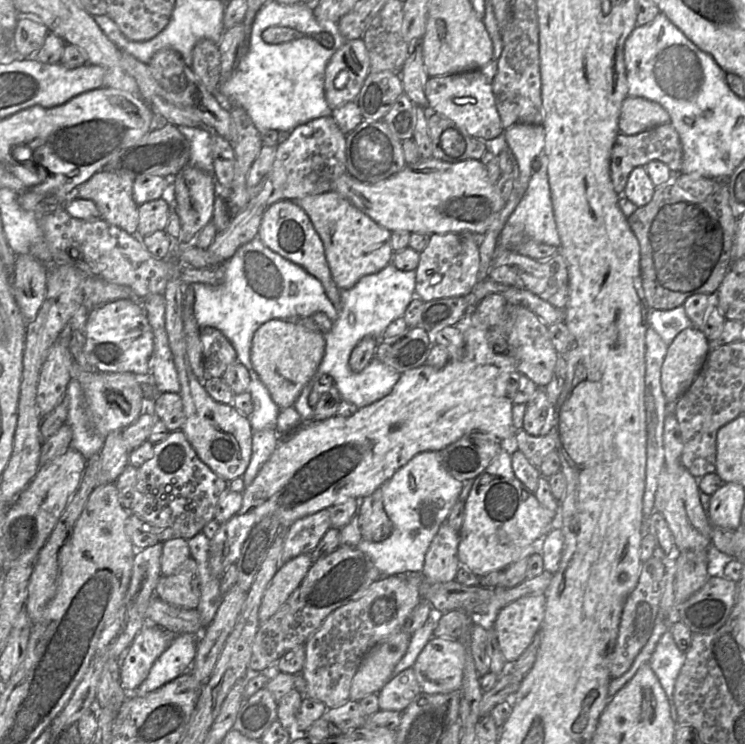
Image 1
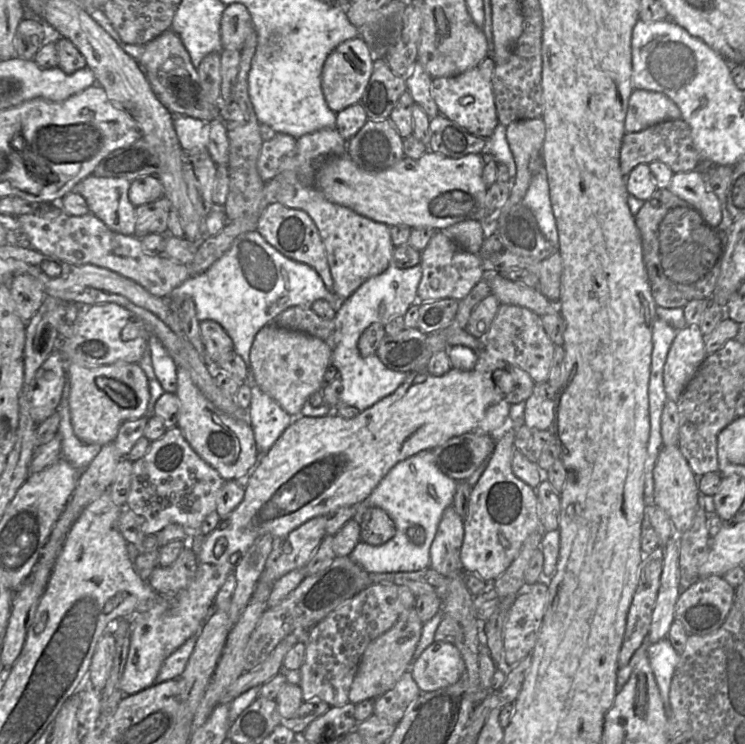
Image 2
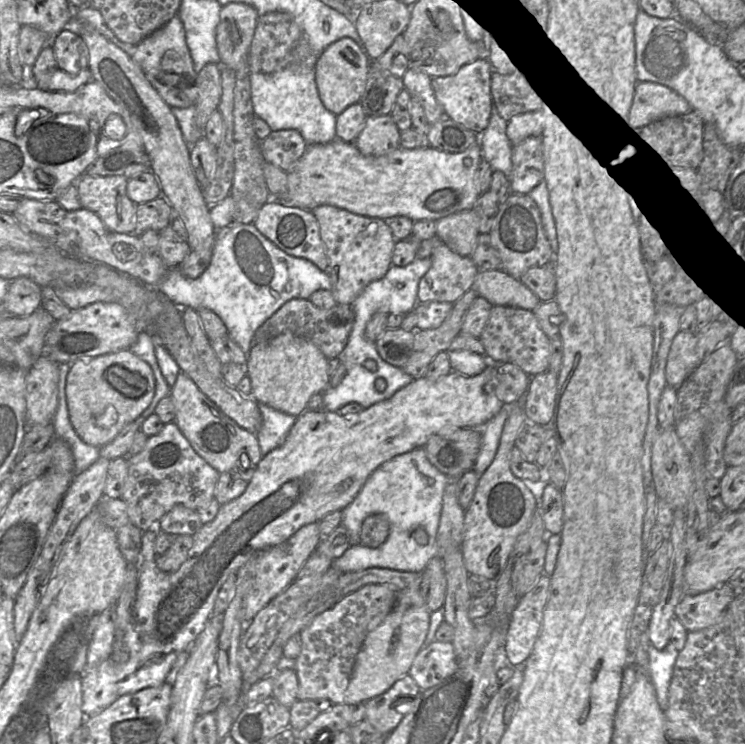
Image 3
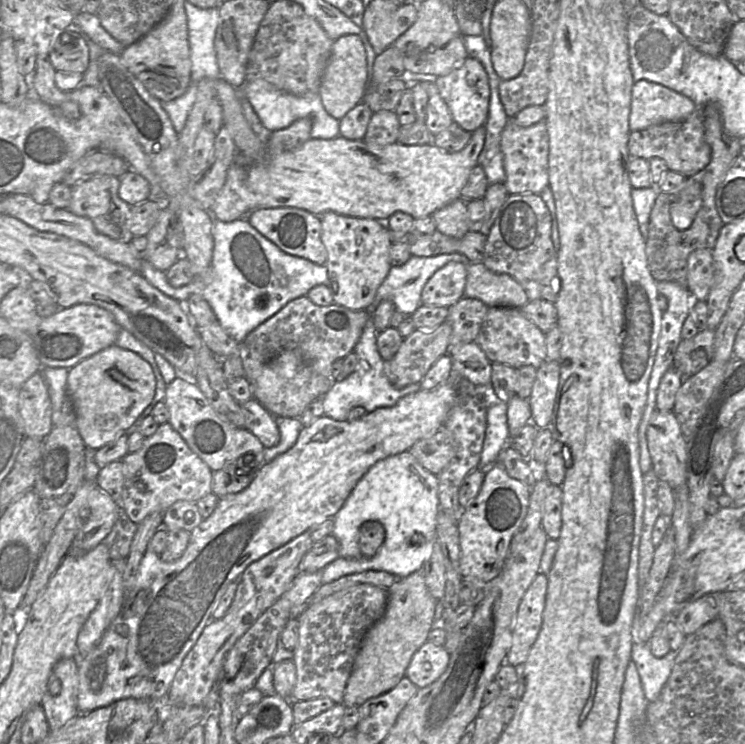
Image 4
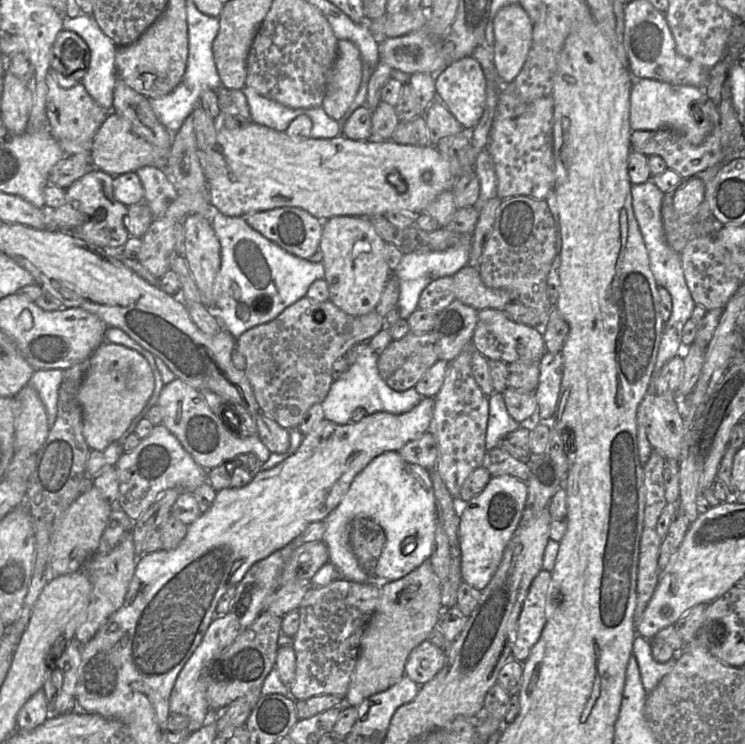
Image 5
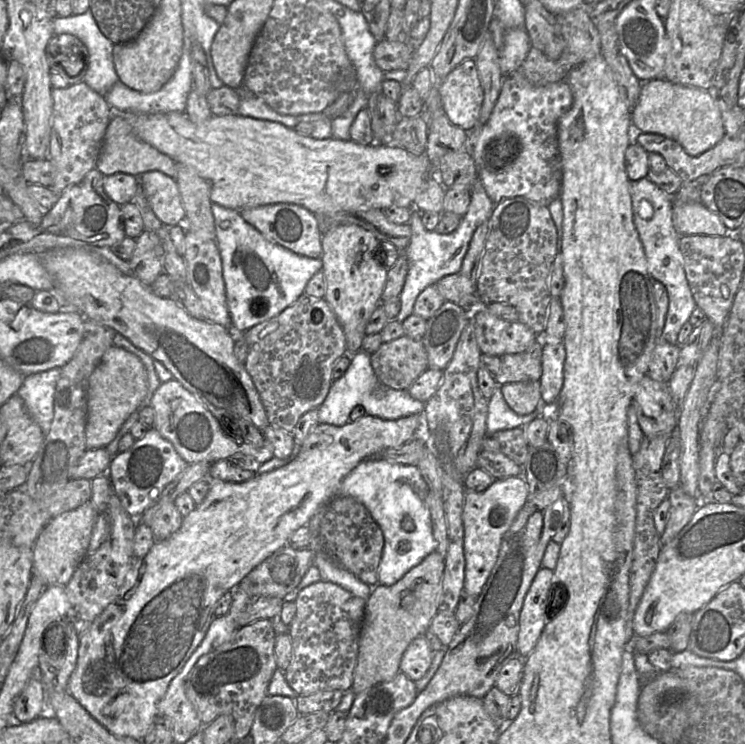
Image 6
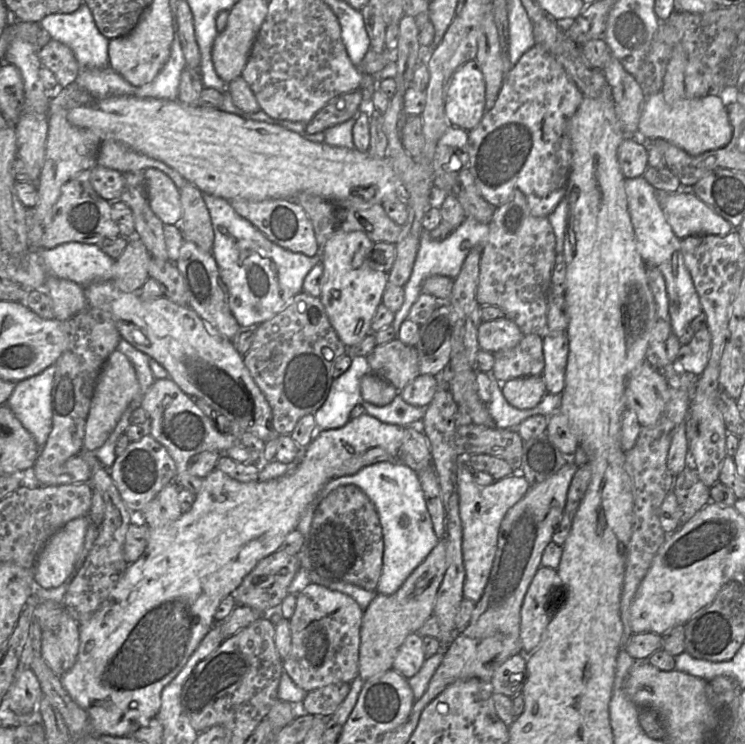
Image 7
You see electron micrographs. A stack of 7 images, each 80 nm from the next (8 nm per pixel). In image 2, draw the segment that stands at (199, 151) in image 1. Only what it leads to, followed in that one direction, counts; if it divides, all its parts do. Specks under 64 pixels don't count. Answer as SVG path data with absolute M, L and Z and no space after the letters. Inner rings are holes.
M172 114L180 145L185 153L208 147L209 123L182 114Z

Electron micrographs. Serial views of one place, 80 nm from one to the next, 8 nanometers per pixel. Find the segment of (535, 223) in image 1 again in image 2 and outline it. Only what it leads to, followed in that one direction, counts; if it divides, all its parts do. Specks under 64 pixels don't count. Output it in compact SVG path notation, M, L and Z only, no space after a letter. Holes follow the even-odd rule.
M545 166L532 176L530 186L521 203L529 208L546 239L559 251L557 225L552 209L549 183Z

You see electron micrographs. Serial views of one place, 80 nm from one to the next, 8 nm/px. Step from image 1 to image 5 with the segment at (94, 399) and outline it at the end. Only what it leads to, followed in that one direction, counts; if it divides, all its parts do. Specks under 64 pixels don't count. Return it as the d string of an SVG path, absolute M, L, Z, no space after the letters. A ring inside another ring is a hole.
M105 341L90 356L89 368L78 392L78 398L83 413L83 437L90 450L103 450L113 442L118 441L121 435L131 424L149 398L155 385L153 372L147 360L137 351L123 345Z

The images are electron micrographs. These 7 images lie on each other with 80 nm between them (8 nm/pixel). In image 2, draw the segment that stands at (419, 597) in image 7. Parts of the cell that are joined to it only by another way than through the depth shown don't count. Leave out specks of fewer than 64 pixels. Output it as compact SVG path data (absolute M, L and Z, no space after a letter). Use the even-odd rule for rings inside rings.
M415 607L401 614L397 622L384 634L373 640L365 649L349 691L349 702L358 704L376 698L394 687L404 672L411 668L413 654L419 642L423 622Z

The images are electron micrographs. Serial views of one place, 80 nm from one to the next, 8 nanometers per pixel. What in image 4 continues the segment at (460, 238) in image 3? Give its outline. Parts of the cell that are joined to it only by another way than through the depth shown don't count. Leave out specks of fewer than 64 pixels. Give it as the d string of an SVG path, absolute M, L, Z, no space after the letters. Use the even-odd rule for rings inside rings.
M456 199L431 215L436 231L453 237L462 238L468 230L467 202Z

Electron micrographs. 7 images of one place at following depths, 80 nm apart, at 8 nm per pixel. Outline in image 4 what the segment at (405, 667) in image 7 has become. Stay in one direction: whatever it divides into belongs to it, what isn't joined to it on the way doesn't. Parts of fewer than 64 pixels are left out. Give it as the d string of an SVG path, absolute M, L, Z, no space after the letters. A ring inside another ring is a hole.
M425 642L413 655L405 675L420 689L436 681L446 670L450 654L444 646Z

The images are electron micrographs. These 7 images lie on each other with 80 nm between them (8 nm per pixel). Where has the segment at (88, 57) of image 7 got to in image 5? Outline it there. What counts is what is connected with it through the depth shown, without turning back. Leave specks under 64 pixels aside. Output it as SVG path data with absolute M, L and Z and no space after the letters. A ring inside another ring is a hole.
M92 14L64 17L63 29L78 34L89 47L89 67L80 82L99 105L112 109L118 79L115 65L117 45L102 32Z

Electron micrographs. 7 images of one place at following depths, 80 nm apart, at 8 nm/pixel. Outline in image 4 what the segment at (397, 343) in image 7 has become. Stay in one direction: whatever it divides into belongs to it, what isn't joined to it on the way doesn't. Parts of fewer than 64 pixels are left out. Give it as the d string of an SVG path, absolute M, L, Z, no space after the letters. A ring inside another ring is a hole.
M444 321L432 330L417 330L403 339L397 353L389 361L384 361L384 373L390 384L402 389L412 384L419 384L432 365L443 355L448 354L452 328Z

